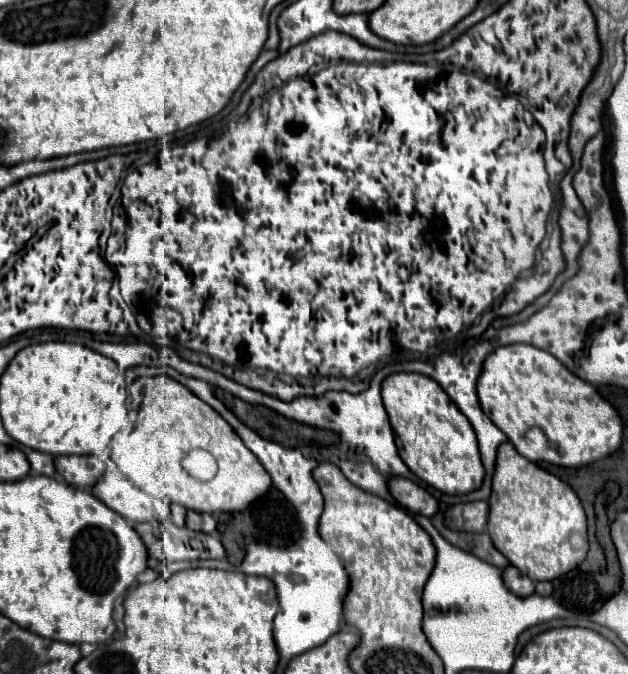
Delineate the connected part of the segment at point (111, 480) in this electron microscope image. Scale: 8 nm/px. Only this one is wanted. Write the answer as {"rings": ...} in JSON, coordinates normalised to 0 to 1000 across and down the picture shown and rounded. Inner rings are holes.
{"rings":[[[175,659],[159,674],[99,674],[99,677],[146,677],[159,680],[169,688],[166,709],[146,724],[146,733],[159,739],[169,751],[185,757],[191,766],[197,766],[204,774],[236,774],[248,769],[245,757],[236,751],[232,733],[217,724],[207,712],[194,706],[188,691],[175,680]]]}

